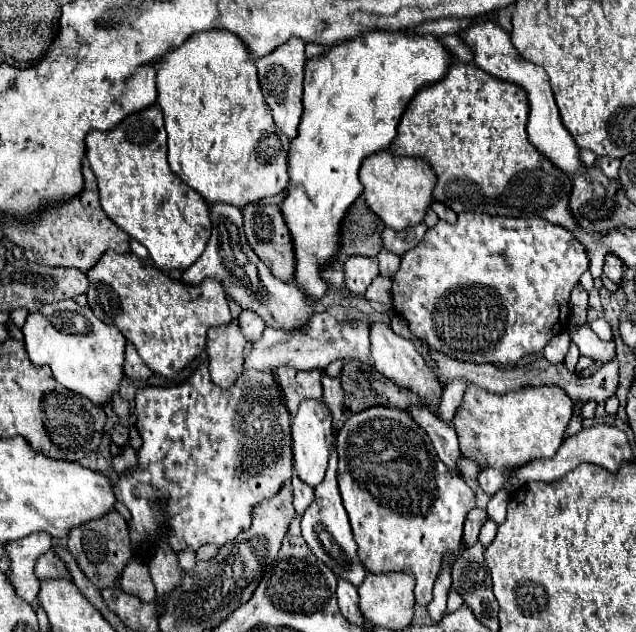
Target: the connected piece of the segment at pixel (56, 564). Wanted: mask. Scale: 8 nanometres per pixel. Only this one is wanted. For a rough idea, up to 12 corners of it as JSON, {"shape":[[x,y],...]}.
{"shape":[[54,549],[38,559],[44,579],[72,581],[66,563]]}

